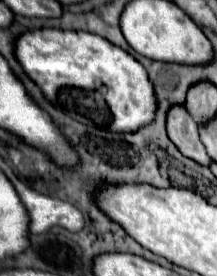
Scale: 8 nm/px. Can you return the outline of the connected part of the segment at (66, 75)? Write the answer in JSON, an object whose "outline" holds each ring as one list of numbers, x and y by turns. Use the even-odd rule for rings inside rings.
{"outline":[[32,30,18,38,16,58,24,66,26,74,42,88,44,96,56,108,64,110,64,114,82,124,92,122,110,132,138,132,142,126,154,122,156,94,146,68,106,38,72,30]]}

